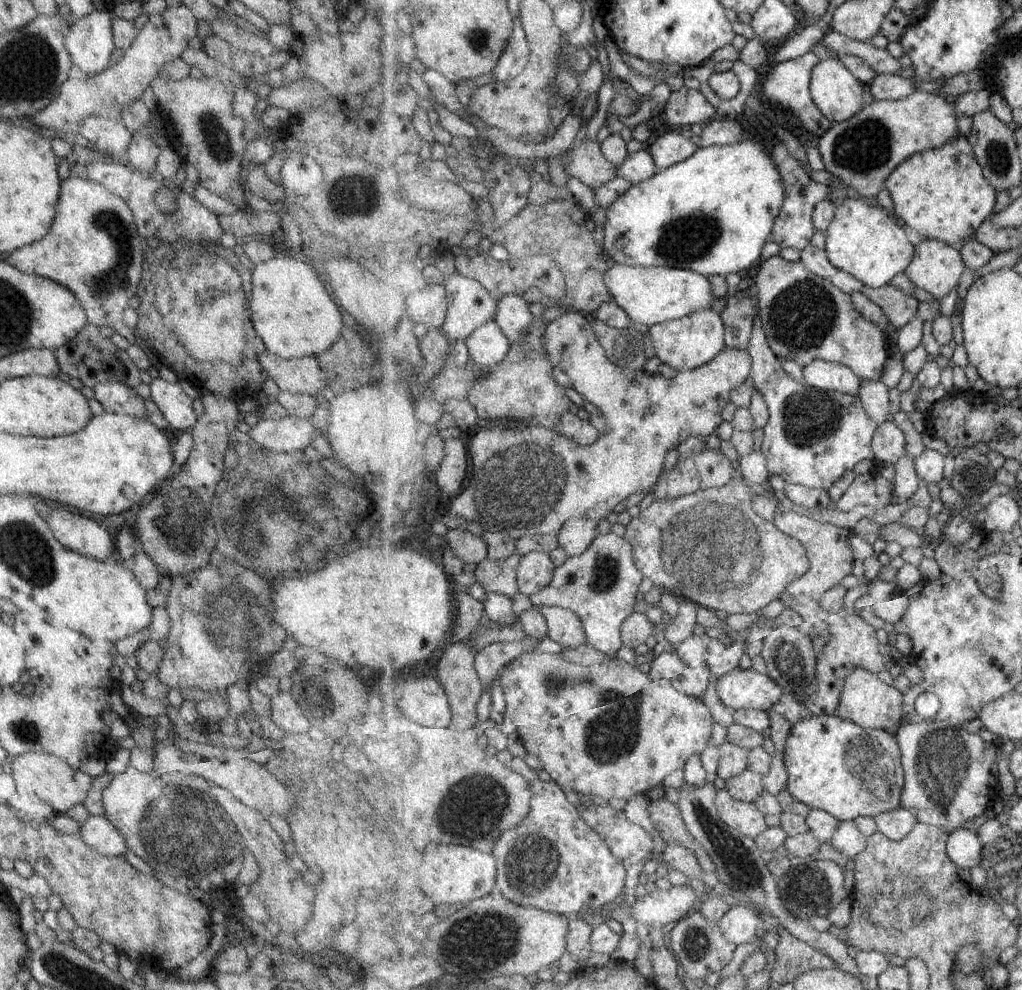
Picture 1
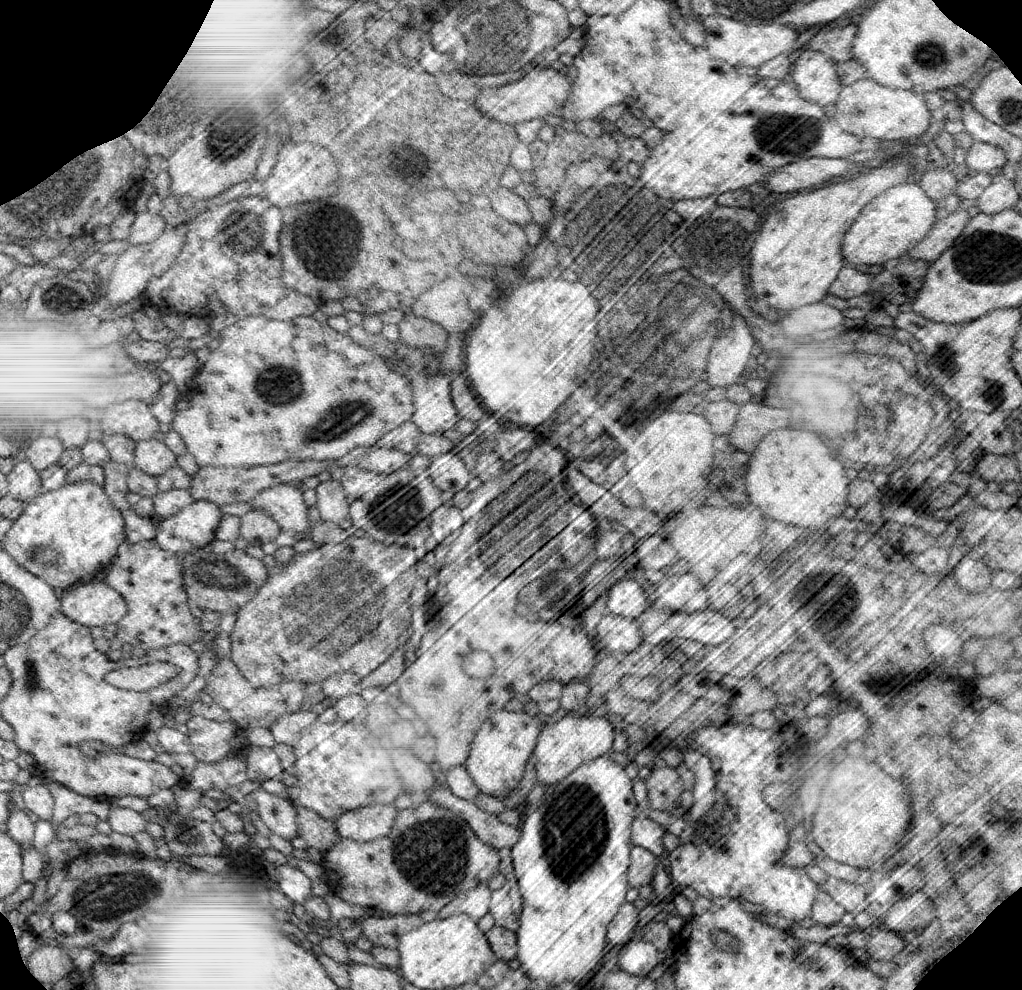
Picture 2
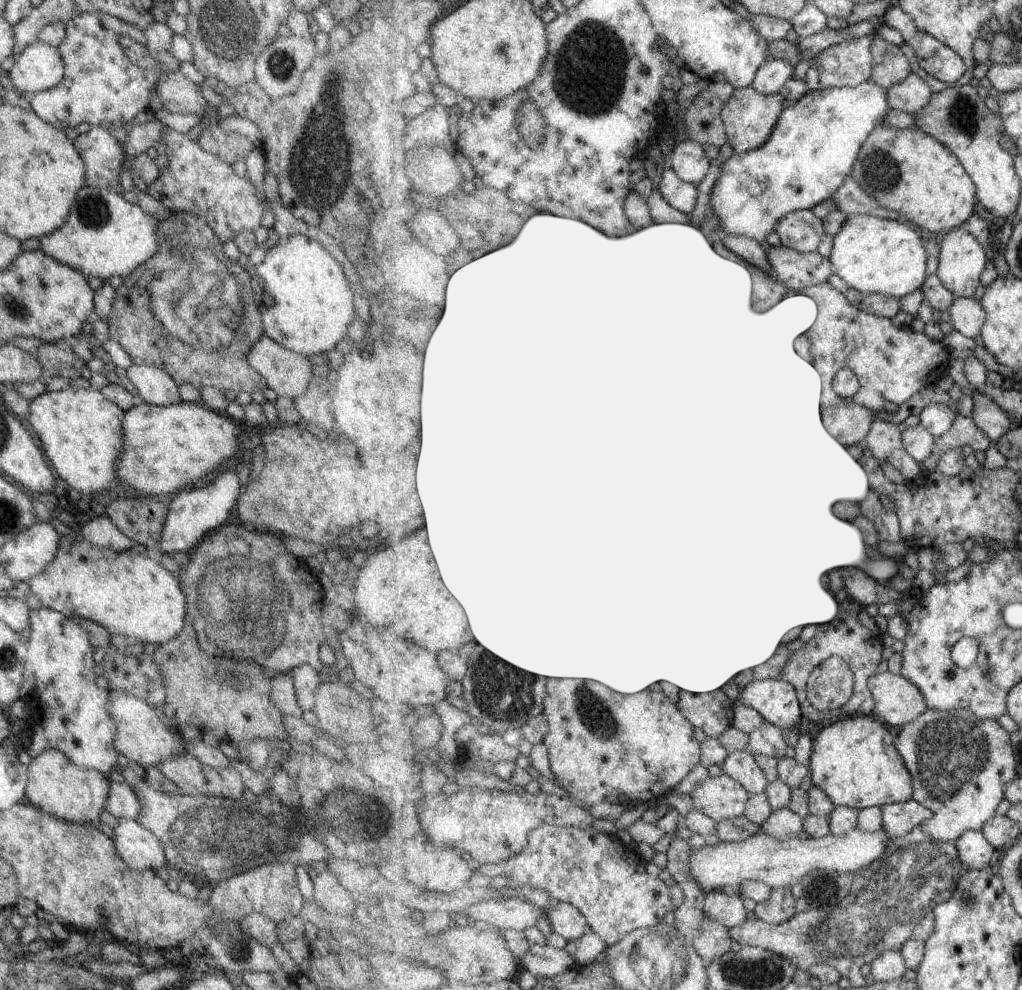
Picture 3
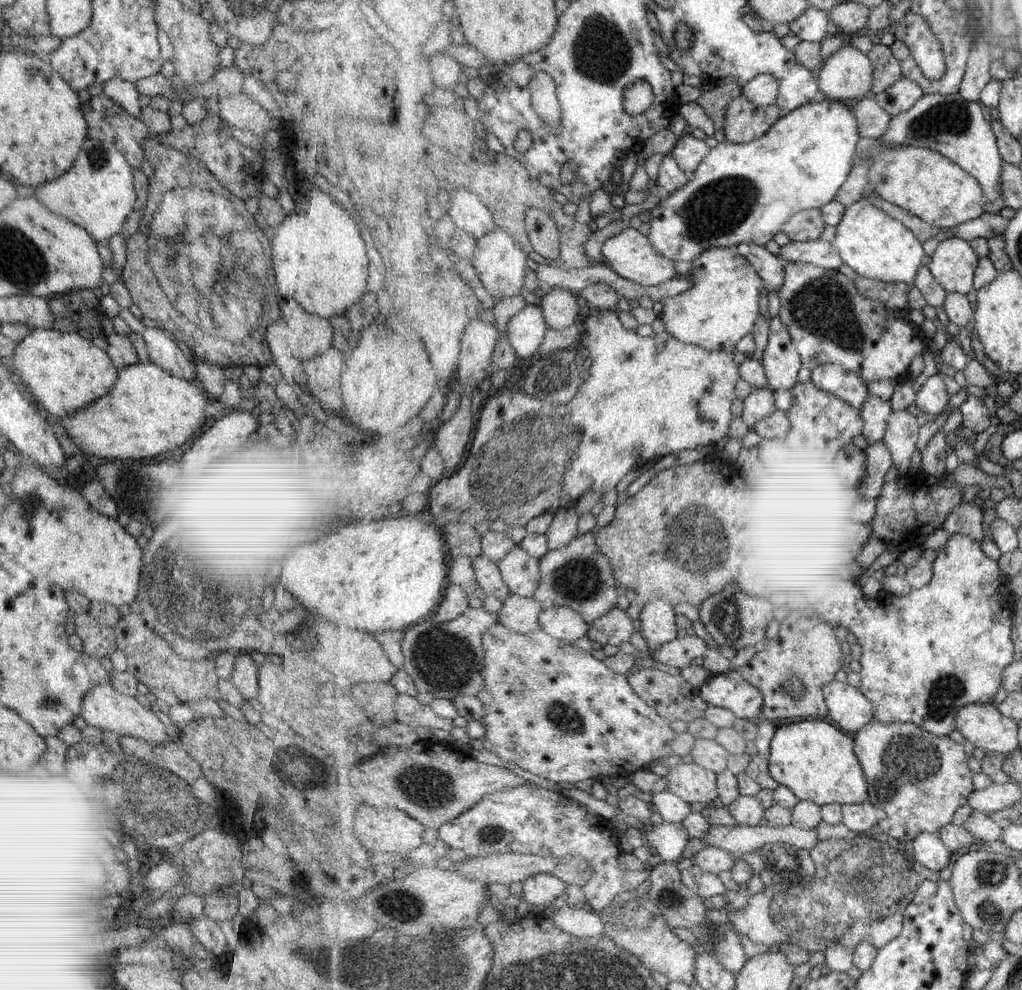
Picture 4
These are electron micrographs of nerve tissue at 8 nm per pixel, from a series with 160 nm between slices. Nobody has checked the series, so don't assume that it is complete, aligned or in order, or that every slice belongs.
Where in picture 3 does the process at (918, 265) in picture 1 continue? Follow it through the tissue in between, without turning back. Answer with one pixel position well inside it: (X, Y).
(963, 260)

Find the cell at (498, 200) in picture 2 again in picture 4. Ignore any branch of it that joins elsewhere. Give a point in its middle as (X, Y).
(243, 678)

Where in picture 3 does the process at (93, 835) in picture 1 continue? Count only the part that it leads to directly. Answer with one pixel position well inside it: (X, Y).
(134, 844)

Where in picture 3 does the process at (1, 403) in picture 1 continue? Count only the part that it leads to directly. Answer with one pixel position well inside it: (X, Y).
(81, 434)

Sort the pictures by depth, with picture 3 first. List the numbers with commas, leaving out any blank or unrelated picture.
3, 4, 2, 1

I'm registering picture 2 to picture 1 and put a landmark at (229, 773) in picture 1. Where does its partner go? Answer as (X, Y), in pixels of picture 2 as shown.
(508, 101)

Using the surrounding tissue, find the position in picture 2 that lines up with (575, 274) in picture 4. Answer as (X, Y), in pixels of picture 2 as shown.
(613, 676)

